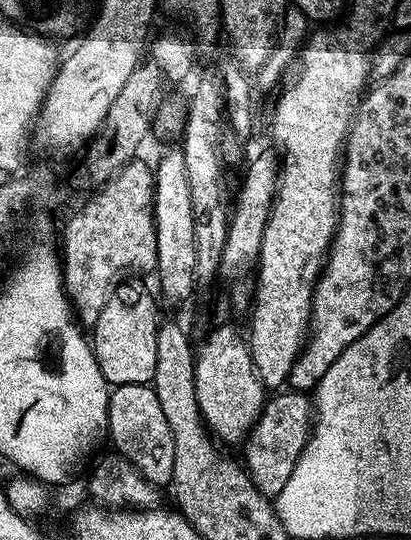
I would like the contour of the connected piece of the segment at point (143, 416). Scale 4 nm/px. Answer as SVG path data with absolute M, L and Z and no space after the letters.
M152 384L118 385L109 394L109 427L107 437L113 440L112 448L126 457L150 483L158 487L168 486L173 480L175 467L175 443L171 439L171 427L163 416L163 407L155 399Z

